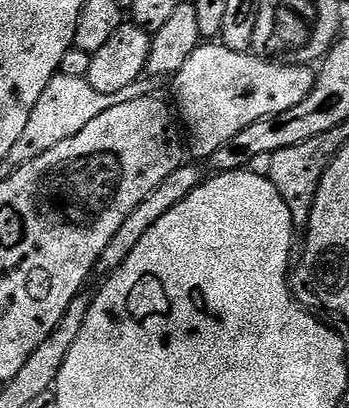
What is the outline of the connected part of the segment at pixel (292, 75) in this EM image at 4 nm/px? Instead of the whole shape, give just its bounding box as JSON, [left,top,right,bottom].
[173,44,316,159]

